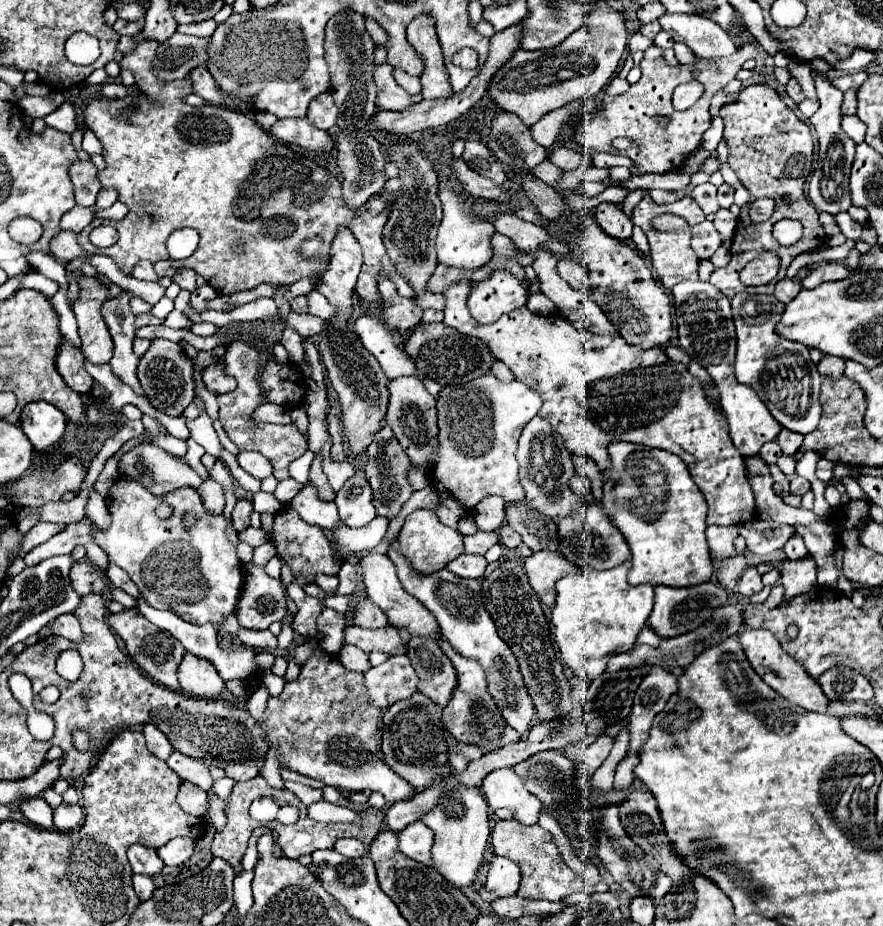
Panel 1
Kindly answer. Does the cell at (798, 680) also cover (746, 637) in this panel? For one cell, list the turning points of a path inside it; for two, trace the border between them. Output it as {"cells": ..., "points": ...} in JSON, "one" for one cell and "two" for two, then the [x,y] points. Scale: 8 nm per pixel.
{"cells":"one","points":[[764,647]]}

